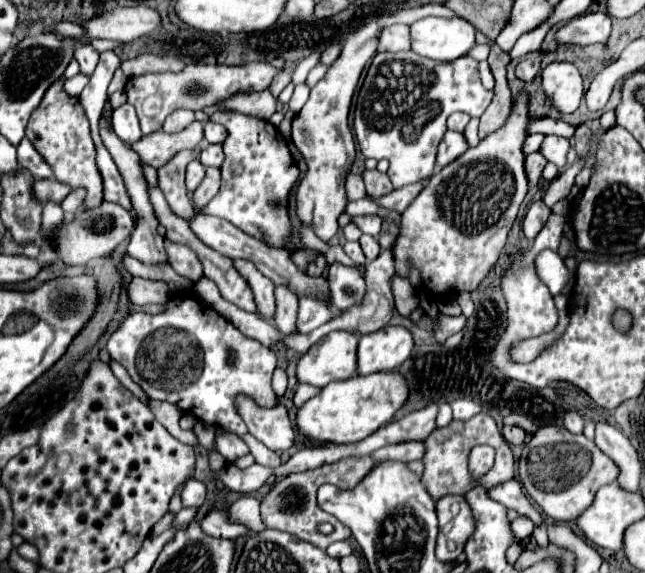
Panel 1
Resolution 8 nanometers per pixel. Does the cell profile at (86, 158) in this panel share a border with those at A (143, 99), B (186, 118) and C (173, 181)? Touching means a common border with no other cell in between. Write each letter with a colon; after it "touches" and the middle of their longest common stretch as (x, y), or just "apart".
A: apart
B: apart
C: apart

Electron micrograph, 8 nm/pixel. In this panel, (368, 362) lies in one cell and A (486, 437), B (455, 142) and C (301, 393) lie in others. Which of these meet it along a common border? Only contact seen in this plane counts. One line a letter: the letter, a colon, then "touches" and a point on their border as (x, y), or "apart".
A: apart
B: apart
C: apart

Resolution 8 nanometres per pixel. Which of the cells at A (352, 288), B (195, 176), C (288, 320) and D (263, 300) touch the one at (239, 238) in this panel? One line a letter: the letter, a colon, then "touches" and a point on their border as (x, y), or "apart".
A: touches (328, 288)
B: apart
C: touches (289, 287)
D: touches (256, 268)

